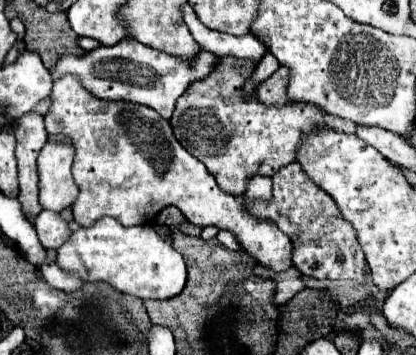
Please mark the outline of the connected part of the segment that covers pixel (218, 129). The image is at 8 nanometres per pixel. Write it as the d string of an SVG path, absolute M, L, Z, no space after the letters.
M220 58L220 64L210 74L210 78L196 82L194 86L190 86L190 90L186 90L186 94L182 94L182 98L176 102L176 110L170 120L178 142L208 168L208 172L216 178L222 190L234 196L244 194L246 182L252 174L274 176L282 166L294 162L296 150L302 140L302 132L312 130L318 124L324 124L324 116L312 103L290 103L284 108L270 108L270 106L262 106L256 100L256 96L252 96L252 100L244 100L242 86L254 72L254 66L256 64L252 62L238 62L236 58Z

